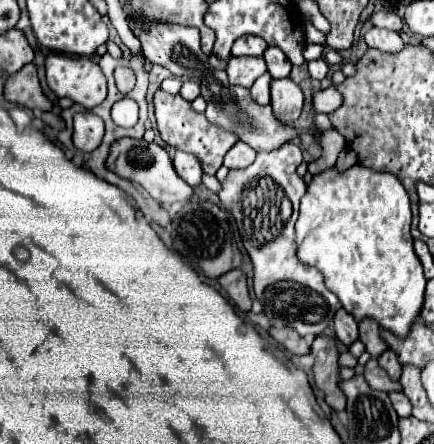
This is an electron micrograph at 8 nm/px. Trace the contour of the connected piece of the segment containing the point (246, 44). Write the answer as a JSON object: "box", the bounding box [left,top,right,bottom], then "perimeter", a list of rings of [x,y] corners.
{"box":[232,35,266,55],"perimeter":[[[244,35],[240,39],[234,41],[234,47],[232,47],[232,55],[262,55],[264,49],[266,49],[266,41],[262,41],[260,37],[254,37],[254,35]]]}

